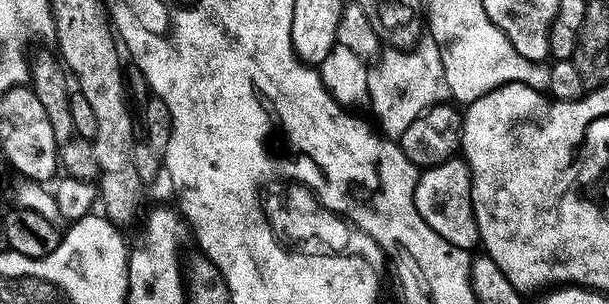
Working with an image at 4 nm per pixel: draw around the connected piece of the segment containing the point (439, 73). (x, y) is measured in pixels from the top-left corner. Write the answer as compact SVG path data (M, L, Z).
M425 35L412 50L386 50L379 67L372 66L368 75L369 107L378 116L380 132L398 140L419 114L446 100L448 89L443 75L442 57L433 37Z

